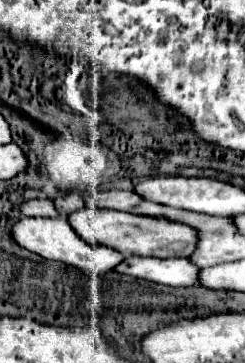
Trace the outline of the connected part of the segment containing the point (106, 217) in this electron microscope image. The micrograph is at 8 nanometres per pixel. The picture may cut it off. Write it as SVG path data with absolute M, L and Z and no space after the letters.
M78 209L68 217L70 227L90 245L104 245L120 251L122 255L148 255L148 257L190 257L196 247L196 233L188 225L142 217L112 209Z

